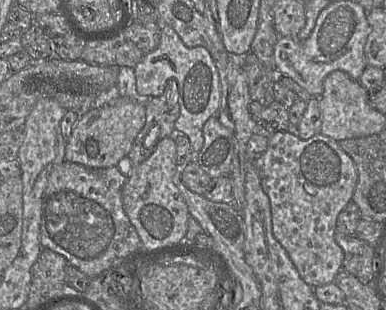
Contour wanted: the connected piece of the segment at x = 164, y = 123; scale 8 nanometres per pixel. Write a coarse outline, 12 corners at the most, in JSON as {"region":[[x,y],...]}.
{"region":[[177,81],[145,106],[145,124],[127,155],[145,161],[175,130]]}

